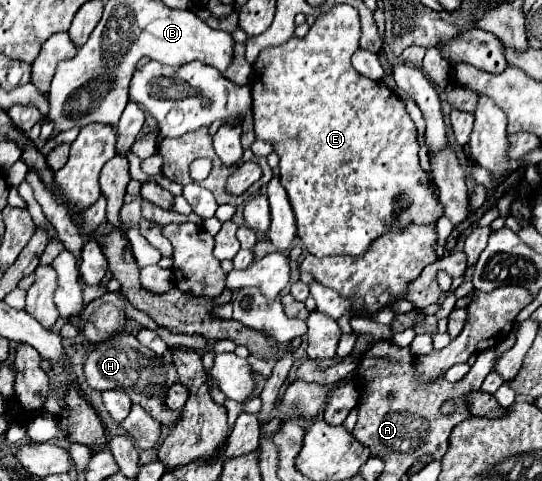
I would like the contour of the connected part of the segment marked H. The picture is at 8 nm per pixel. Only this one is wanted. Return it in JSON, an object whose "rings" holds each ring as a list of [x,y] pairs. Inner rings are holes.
{"rings":[[[114,335],[112,339],[100,343],[86,359],[84,363],[86,381],[92,389],[106,391],[106,389],[120,389],[130,395],[132,403],[142,405],[156,421],[162,423],[162,427],[174,425],[180,419],[178,411],[172,411],[170,407],[164,407],[164,393],[168,393],[168,387],[178,381],[176,367],[172,365],[172,359],[168,353],[156,355],[148,347],[142,347],[134,335]]]}

